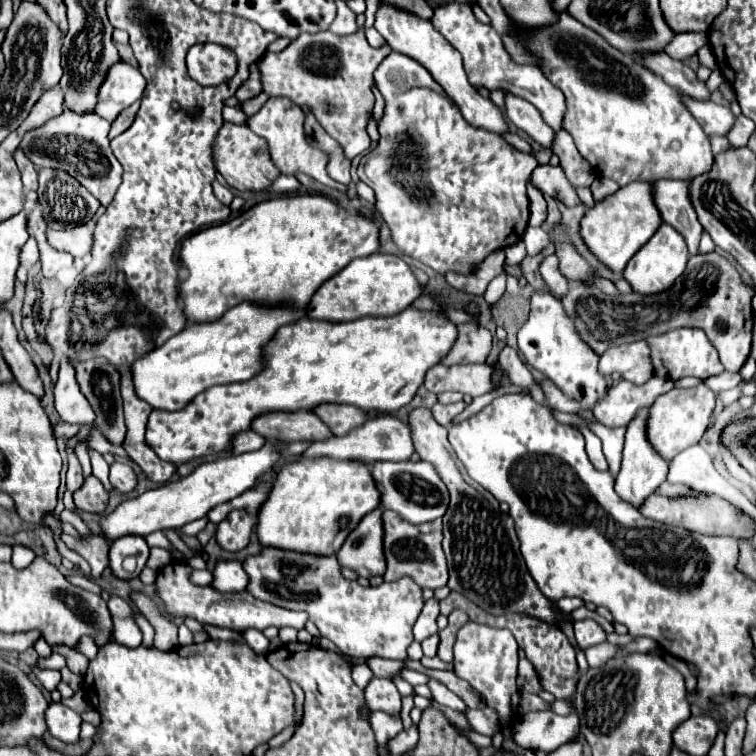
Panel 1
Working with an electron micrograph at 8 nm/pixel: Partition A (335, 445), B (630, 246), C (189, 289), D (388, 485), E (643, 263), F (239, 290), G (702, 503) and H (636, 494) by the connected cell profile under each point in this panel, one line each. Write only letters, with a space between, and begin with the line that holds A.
A
B
C F
D
E
G
H

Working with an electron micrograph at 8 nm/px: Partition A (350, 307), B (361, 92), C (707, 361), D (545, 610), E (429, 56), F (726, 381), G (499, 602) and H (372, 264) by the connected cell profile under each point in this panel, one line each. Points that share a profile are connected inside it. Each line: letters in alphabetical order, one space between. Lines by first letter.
A H
B
C
D G
E
F

